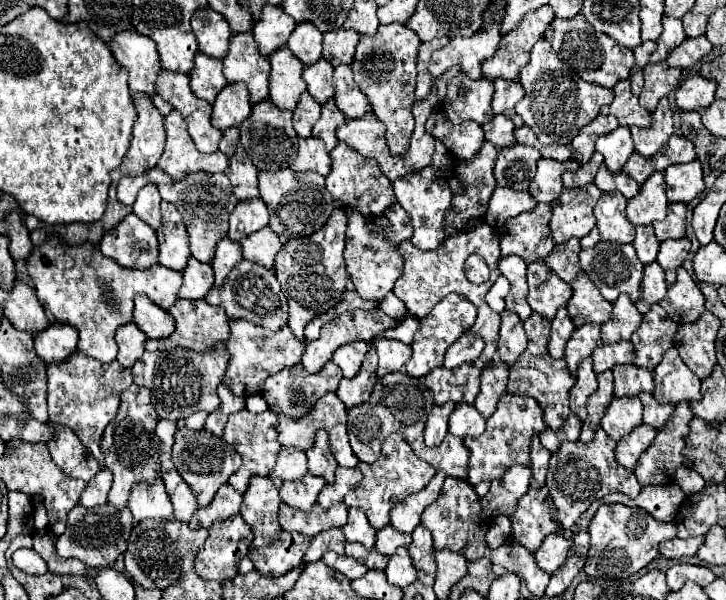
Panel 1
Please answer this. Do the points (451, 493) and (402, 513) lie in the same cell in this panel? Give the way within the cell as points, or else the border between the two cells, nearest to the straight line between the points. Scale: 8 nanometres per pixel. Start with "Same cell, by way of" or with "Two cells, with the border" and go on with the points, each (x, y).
Two cells, with the border (421, 524), (422, 513), (424, 513), (428, 505), (431, 505), (438, 498), (447, 476)

